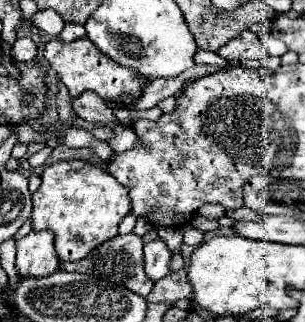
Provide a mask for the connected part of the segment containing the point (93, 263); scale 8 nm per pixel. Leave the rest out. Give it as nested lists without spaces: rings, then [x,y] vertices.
[[[135,233],[129,235],[117,235],[111,241],[105,241],[103,245],[99,245],[89,257],[81,259],[81,261],[73,261],[73,263],[61,263],[63,271],[77,271],[77,273],[89,273],[89,275],[99,275],[111,283],[117,285],[125,285],[127,289],[131,289],[133,293],[147,297],[153,289],[153,281],[145,275],[143,269],[143,241],[141,237],[137,237]]]

